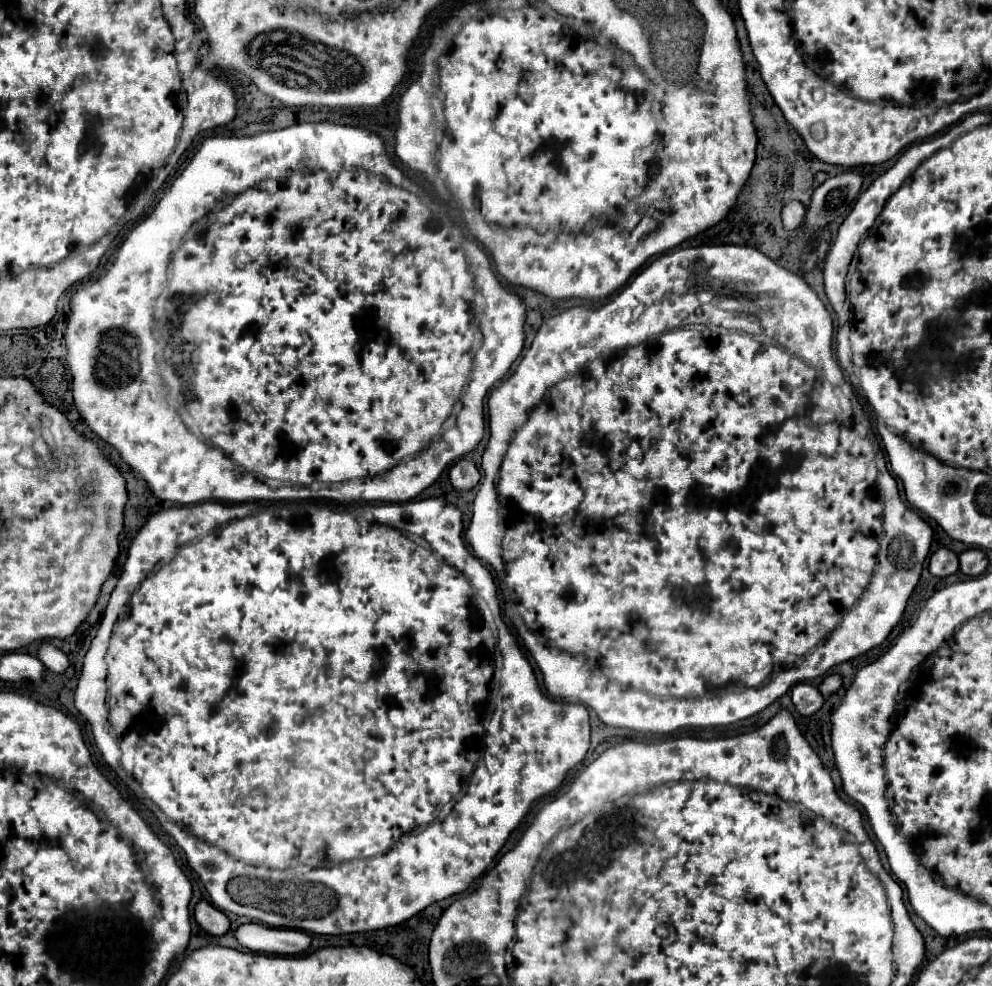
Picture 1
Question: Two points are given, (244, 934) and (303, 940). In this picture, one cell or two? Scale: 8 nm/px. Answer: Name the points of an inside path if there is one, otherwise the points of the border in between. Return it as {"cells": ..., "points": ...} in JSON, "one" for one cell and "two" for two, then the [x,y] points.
{"cells":"one","points":[[274,936]]}

